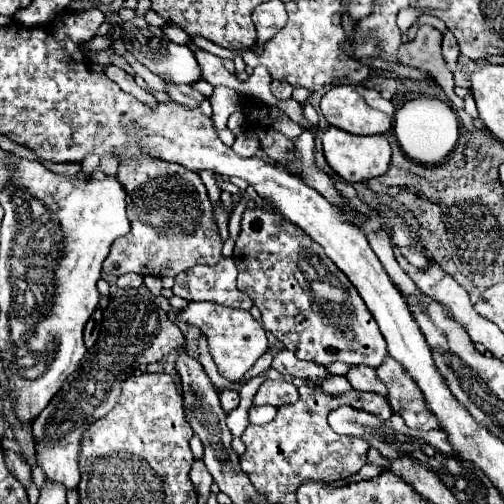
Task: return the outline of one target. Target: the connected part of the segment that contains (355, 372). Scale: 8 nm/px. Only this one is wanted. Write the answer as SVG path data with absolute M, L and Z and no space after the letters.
M356 365L346 373L346 379L356 391L374 391L374 393L380 393L382 397L386 397L388 393L388 389L384 389L384 383L376 377L376 371L372 367Z

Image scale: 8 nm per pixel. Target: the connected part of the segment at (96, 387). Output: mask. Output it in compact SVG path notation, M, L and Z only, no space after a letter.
M120 297L110 301L110 305L104 309L96 345L88 349L76 373L64 381L56 397L52 397L40 417L36 417L32 423L32 433L40 441L40 445L36 445L36 459L46 477L62 483L68 489L76 489L80 481L78 455L84 431L116 405L122 393L122 383L134 375L140 365L158 363L166 353L182 347L184 343L186 341L178 325L168 319L162 307L148 301L148 297Z

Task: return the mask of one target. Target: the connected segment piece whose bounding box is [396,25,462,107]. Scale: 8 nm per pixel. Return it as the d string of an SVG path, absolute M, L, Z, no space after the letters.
M422 25L416 31L414 41L402 43L396 51L398 63L426 71L450 99L456 99L456 107L462 107L462 99L454 95L454 79L442 57L442 33L430 25Z

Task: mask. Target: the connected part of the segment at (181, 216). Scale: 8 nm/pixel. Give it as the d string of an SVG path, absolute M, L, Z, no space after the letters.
M140 149L134 157L118 165L118 179L128 193L128 219L132 229L112 243L110 255L102 265L104 273L114 277L124 273L176 277L196 263L218 263L222 239L198 173Z

